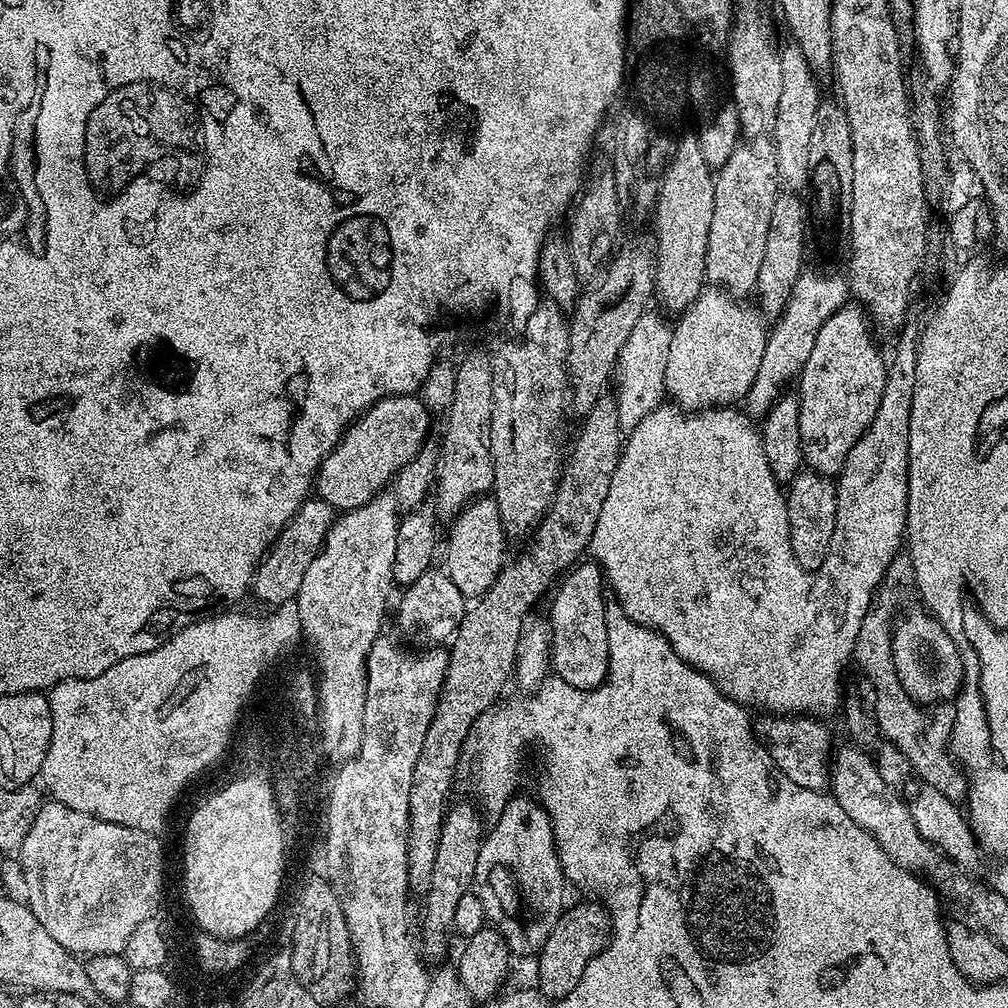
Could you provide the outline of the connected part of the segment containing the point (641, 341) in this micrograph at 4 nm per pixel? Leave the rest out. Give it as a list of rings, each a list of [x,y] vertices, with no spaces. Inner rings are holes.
[[[643,313],[634,324],[626,342],[621,346],[613,371],[613,379],[618,386],[614,391],[619,426],[623,433],[630,433],[637,428],[642,418],[659,407],[660,394],[665,391],[666,362],[669,360],[672,328],[658,315]]]

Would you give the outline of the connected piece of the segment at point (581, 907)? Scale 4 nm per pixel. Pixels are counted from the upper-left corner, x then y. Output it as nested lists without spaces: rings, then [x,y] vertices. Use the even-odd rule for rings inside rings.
[[[599,903],[576,904],[560,913],[554,930],[546,938],[546,942],[538,949],[540,961],[536,964],[536,980],[541,996],[549,1001],[560,1000],[574,986],[578,986],[578,978],[582,978],[582,970],[597,956],[600,949],[608,943],[610,935],[610,917]]]

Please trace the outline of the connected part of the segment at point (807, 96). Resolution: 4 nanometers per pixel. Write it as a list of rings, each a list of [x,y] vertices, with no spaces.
[[[789,44],[788,47],[782,48],[781,52],[779,53],[780,60],[781,60],[781,66],[782,66],[782,94],[780,94],[780,101],[778,101],[778,112],[777,112],[777,120],[775,121],[774,127],[772,129],[772,135],[774,135],[774,138],[772,137],[772,145],[775,152],[775,158],[777,160],[777,172],[779,179],[786,185],[786,183],[790,186],[790,188],[798,188],[794,186],[806,186],[807,182],[809,181],[810,172],[811,172],[811,163],[809,158],[809,148],[810,148],[810,138],[812,136],[812,131],[814,129],[814,124],[816,123],[816,114],[818,114],[818,108],[822,101],[822,95],[820,95],[820,92],[818,90],[818,84],[814,78],[815,71],[813,68],[809,65],[807,62],[805,56],[802,54],[799,47],[797,47],[795,44]]]

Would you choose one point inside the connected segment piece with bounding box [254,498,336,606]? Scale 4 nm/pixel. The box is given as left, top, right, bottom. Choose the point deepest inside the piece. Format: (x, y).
(278, 578)

